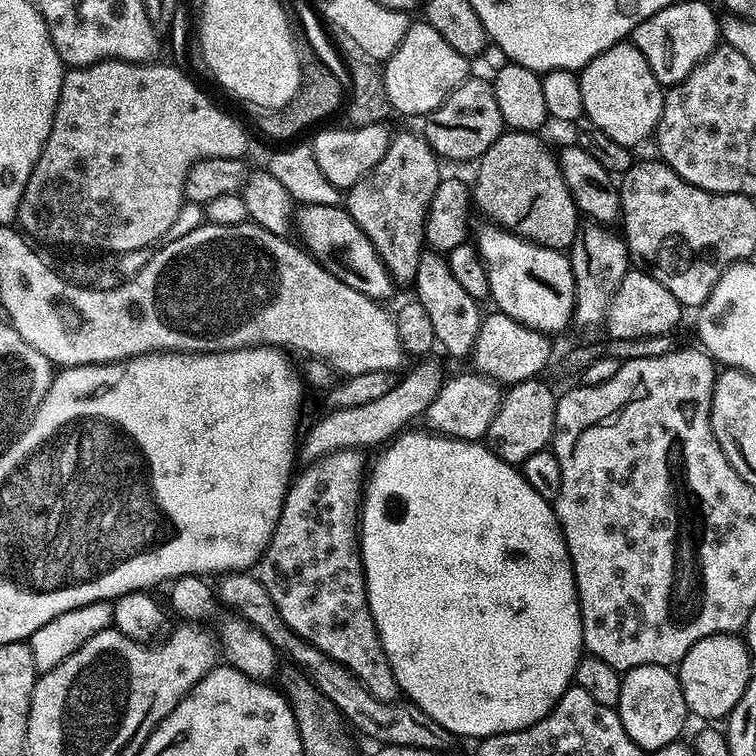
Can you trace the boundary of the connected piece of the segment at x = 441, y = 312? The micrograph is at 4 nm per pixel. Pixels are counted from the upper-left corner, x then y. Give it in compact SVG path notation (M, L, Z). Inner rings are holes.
M422 251L418 258L414 285L414 299L425 308L426 314L430 314L437 345L441 349L444 347L452 356L471 357L482 319L481 305L474 298L470 298L470 294L466 294L466 289L455 280L454 274L450 274L447 259L439 252Z

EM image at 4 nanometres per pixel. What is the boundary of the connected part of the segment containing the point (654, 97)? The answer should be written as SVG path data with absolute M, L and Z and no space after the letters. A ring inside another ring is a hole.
M631 42L610 46L585 68L579 69L584 116L591 127L608 135L614 142L633 149L636 142L651 137L664 109L665 89L654 78L650 62Z

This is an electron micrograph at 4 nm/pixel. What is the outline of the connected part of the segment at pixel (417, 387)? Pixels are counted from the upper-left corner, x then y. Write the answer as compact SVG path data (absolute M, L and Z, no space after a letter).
M424 358L419 361L420 366L408 373L402 380L397 379L382 398L363 406L350 408L335 408L328 413L309 430L303 433L302 443L298 448L298 456L301 461L315 462L331 452L341 452L344 448L365 450L371 444L389 441L398 433L409 427L411 420L416 420L427 413L430 402L438 394L438 390L444 385L446 372L443 372L432 358Z

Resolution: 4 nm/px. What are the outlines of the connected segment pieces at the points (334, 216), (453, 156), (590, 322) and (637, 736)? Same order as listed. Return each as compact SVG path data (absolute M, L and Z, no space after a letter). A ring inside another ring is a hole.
M305 204L298 212L299 228L304 234L303 245L326 265L329 272L346 282L346 286L354 286L358 294L366 294L377 302L388 302L392 296L393 276L382 262L378 250L374 250L370 238L366 238L348 211L334 205Z
M475 78L464 80L462 86L458 86L445 98L442 106L438 106L423 117L422 124L424 124L424 128L422 127L424 139L434 149L437 157L444 162L447 160L479 161L480 156L486 154L490 146L494 146L494 142L506 128L491 83L487 79L484 81Z
M600 226L581 227L576 240L570 249L572 273L574 274L574 298L572 318L575 327L592 328L603 325L608 307L614 298L614 290L618 290L618 282L630 270L628 246L619 235L614 236Z
M657 664L638 666L623 673L622 693L617 712L626 732L636 745L654 754L662 746L675 743L689 719L690 713L682 695L679 675L671 667Z

